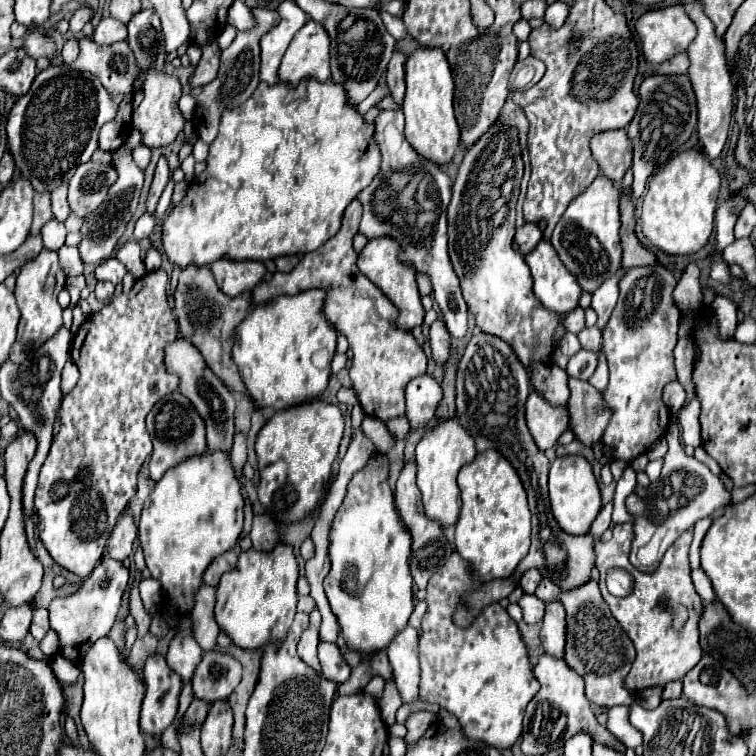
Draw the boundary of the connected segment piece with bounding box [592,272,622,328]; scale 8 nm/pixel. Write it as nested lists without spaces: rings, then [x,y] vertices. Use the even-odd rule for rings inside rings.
[[[622,272],[614,274],[610,280],[606,280],[594,294],[592,294],[592,308],[598,314],[598,326],[604,328],[608,322],[608,316],[612,314],[616,300],[618,300],[618,282],[622,278]]]

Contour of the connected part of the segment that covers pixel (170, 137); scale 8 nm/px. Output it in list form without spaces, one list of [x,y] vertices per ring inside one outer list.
[[[150,68],[144,78],[144,100],[132,114],[132,124],[144,134],[148,148],[168,146],[180,134],[186,118],[180,114],[178,100],[164,96],[164,72]]]

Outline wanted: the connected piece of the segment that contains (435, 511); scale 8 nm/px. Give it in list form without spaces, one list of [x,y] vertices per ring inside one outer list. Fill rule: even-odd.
[[[458,416],[446,418],[430,428],[416,446],[416,464],[418,464],[418,488],[422,492],[422,504],[428,518],[438,520],[442,526],[456,524],[460,510],[460,488],[456,476],[464,464],[470,464],[476,456],[474,440],[468,430],[458,422]]]

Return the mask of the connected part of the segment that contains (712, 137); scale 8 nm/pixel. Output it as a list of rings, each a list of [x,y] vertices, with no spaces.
[[[694,2],[694,6],[690,6],[688,16],[692,18],[692,22],[698,28],[698,36],[686,50],[690,56],[688,76],[692,80],[692,88],[694,88],[696,102],[698,102],[698,136],[700,136],[700,144],[702,144],[702,150],[706,152],[706,156],[710,160],[716,160],[726,144],[728,130],[730,130],[732,108],[734,108],[734,96],[732,96],[734,86],[730,82],[730,70],[726,64],[726,46],[724,46],[724,40],[720,36],[716,36],[714,24],[702,12],[702,6],[698,2]]]

